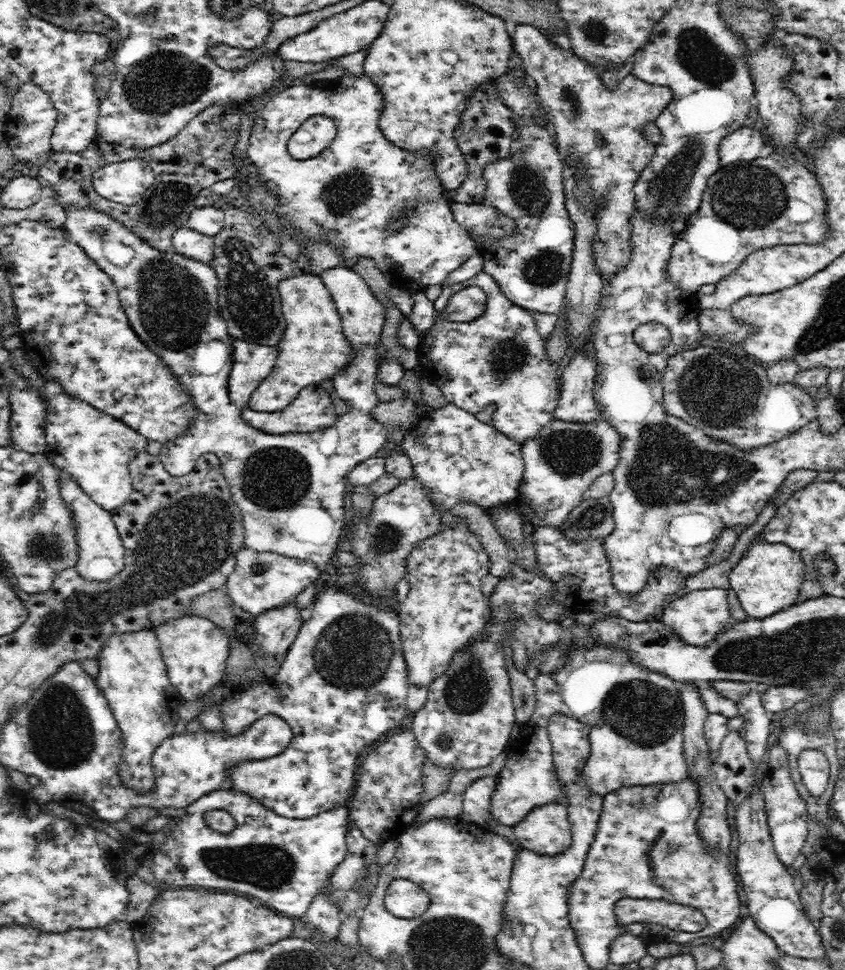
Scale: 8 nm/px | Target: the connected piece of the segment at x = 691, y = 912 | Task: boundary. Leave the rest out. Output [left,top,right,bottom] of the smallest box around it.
[614,897,706,932]

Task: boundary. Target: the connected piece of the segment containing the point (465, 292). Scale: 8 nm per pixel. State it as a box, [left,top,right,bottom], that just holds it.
[444,286,486,324]

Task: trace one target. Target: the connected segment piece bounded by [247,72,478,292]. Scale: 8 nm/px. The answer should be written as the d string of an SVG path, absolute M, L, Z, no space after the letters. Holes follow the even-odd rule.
M364 72L354 76L352 74L345 74L336 80L322 80L314 81L309 85L299 83L294 86L286 88L284 91L277 92L272 99L264 106L260 114L260 119L255 120L255 124L252 130L252 135L249 139L249 145L247 148L247 156L253 164L253 167L258 170L260 183L264 183L264 187L276 195L280 199L280 214L281 222L286 224L286 227L294 227L301 238L310 240L313 244L320 244L320 242L330 242L335 244L337 249L342 251L344 259L347 264L350 262L356 262L360 257L372 258L378 269L382 271L386 280L392 287L398 287L399 289L407 290L408 292L420 292L425 291L428 286L433 284L439 284L442 286L444 279L458 267L462 266L470 258L478 252L475 243L470 237L464 227L460 226L456 219L454 219L454 213L450 210L450 203L443 199L443 186L436 175L436 167L434 167L434 161L431 159L429 152L410 152L404 148L400 148L394 145L390 140L387 140L380 129L380 116L382 116L382 110L384 110L384 98L380 89ZM323 115L330 118L337 127L337 136L330 144L329 148L324 149L318 156L310 158L309 160L295 160L290 156L287 150L291 137L297 132L298 128L308 119L310 116ZM394 219L402 219L402 230L396 232L391 229L391 224Z

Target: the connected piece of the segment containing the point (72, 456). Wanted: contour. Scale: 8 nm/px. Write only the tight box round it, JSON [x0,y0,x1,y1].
[45,379,148,511]

